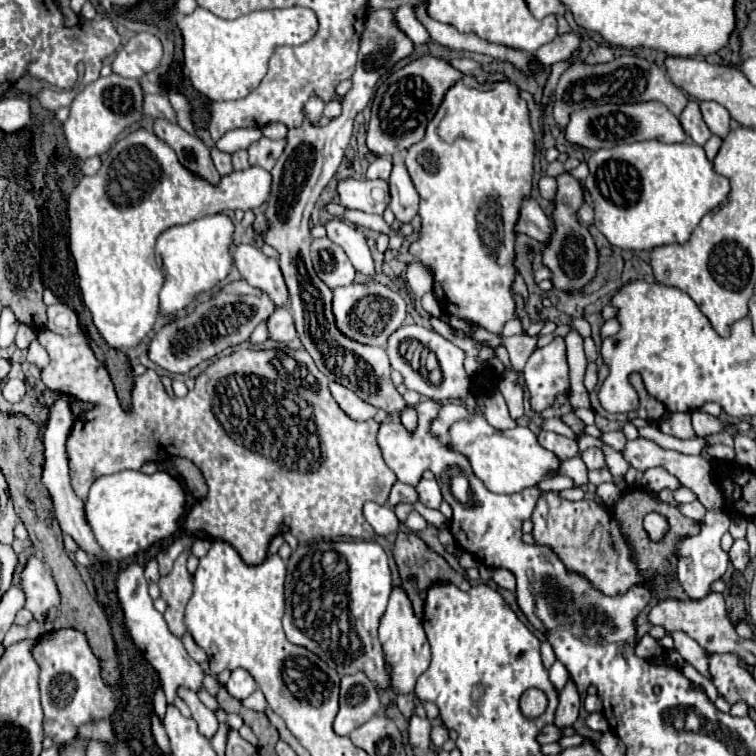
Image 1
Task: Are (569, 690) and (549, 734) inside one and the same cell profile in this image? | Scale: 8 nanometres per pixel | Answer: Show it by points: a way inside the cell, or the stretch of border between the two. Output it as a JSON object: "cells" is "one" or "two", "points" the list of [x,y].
{"cells":"two","points":[[553,724],[556,727],[558,727],[558,729],[561,730],[573,727]]}

